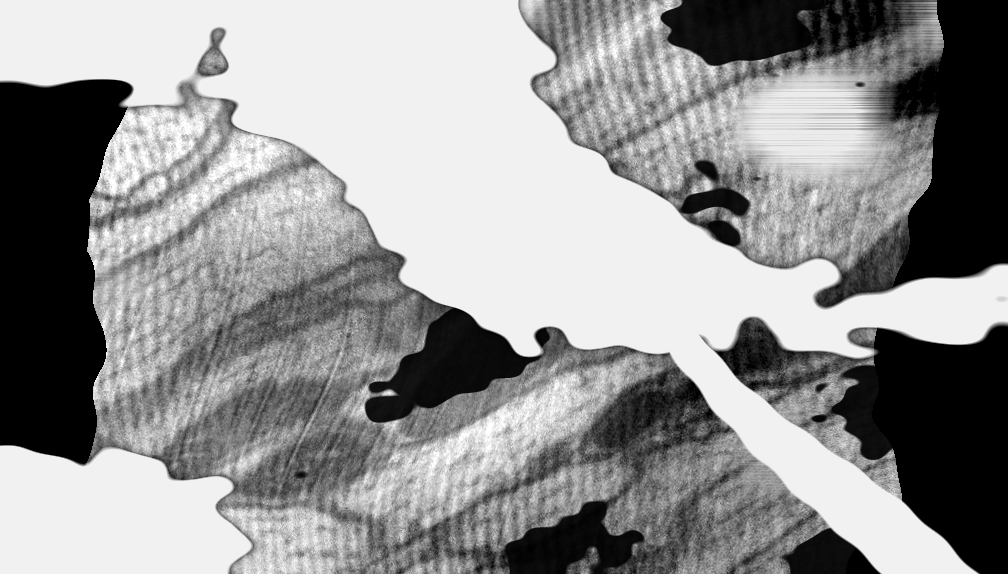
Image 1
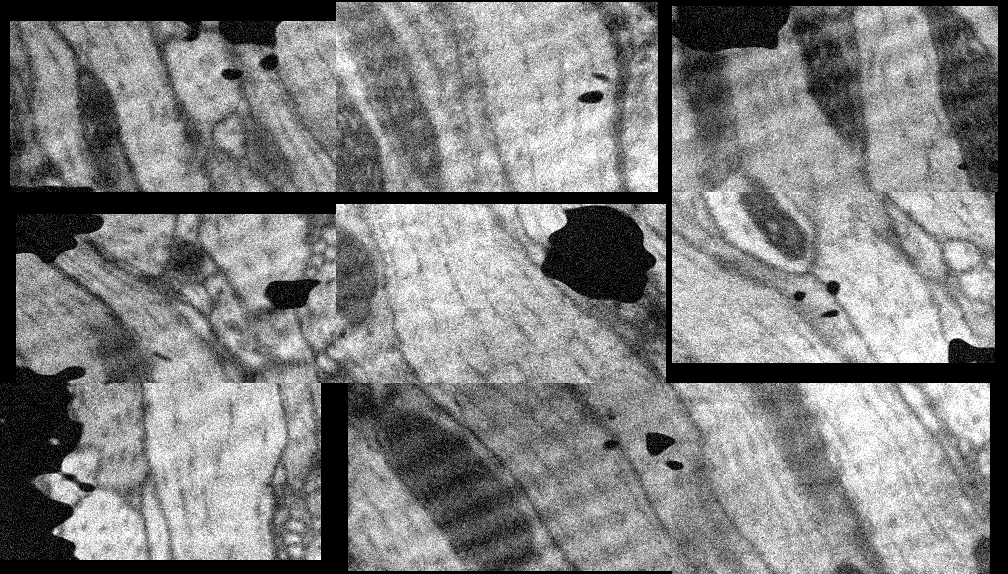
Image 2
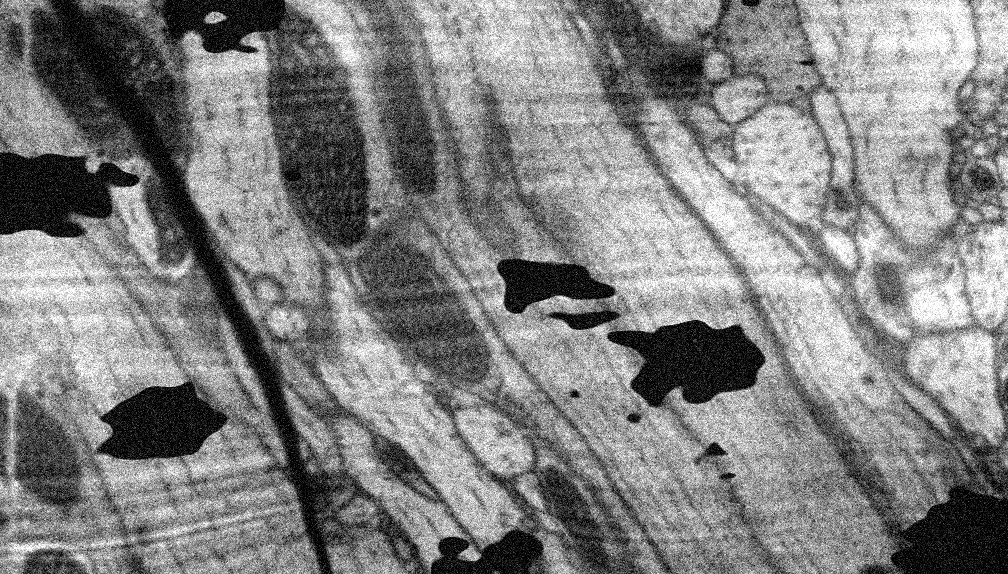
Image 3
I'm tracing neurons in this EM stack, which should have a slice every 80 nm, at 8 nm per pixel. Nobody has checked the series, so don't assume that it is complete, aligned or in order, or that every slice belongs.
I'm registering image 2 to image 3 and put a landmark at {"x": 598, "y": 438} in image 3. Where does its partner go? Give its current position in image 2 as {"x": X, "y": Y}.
{"x": 294, "y": 81}

